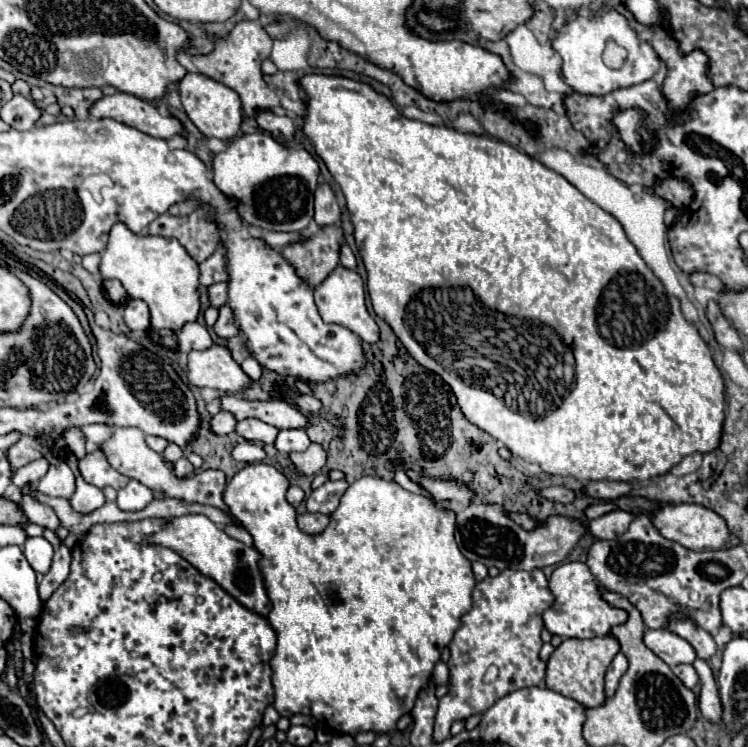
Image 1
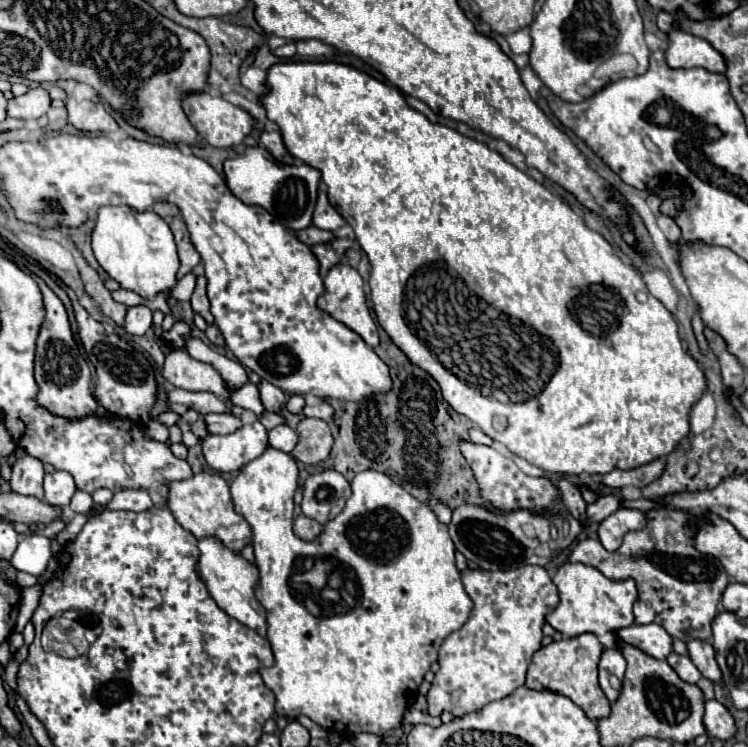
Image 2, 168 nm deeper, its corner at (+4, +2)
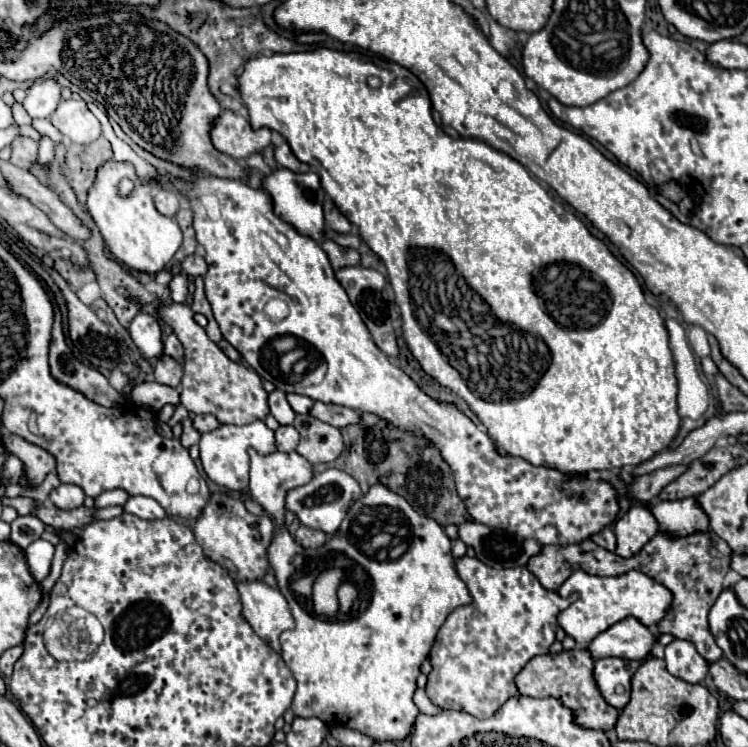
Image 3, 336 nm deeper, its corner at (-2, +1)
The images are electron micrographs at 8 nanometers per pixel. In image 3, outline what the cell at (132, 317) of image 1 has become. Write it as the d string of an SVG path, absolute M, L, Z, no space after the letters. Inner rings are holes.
M138 313L130 327L130 337L132 341L138 345L138 349L142 351L142 355L146 359L158 359L162 353L162 331L160 331L160 323L156 321L156 317L148 315L148 313Z

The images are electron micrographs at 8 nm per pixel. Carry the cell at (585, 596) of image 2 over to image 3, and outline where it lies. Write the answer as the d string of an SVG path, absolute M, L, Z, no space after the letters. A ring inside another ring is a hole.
M578 569L562 583L558 593L570 599L570 607L558 615L558 625L582 647L626 617L636 617L646 627L656 625L668 611L672 599L666 587L654 583L654 579L640 571L628 571L626 575L618 577L598 577Z

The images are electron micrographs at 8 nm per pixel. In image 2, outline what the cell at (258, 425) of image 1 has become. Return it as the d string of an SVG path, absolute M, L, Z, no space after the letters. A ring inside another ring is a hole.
M204 414L202 418L210 434L230 434L242 426L242 420L230 414Z

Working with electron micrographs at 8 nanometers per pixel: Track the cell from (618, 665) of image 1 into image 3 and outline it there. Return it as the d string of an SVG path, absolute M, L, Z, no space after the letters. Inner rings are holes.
M606 657L598 659L594 665L594 677L600 693L604 699L616 707L622 709L628 703L628 693L630 693L630 677L634 673L634 661L628 659L618 659L618 657ZM624 685L624 695L616 693L616 687Z

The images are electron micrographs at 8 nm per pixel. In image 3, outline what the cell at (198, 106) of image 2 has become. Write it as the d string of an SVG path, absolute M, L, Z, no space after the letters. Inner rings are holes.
M224 109L214 119L210 131L212 145L234 159L246 159L252 153L264 149L266 145L270 145L270 137L272 133L268 127L252 129L246 117L236 115L228 109Z

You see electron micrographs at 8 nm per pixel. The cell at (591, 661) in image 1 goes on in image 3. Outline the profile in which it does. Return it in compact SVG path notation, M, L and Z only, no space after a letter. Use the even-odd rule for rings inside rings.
M572 649L556 655L552 653L538 655L516 675L516 683L518 683L520 695L530 695L530 697L548 695L548 697L560 699L566 707L570 707L576 713L576 723L582 727L608 731L616 725L618 709L608 705L602 693L598 691L594 681L594 659L588 649Z

